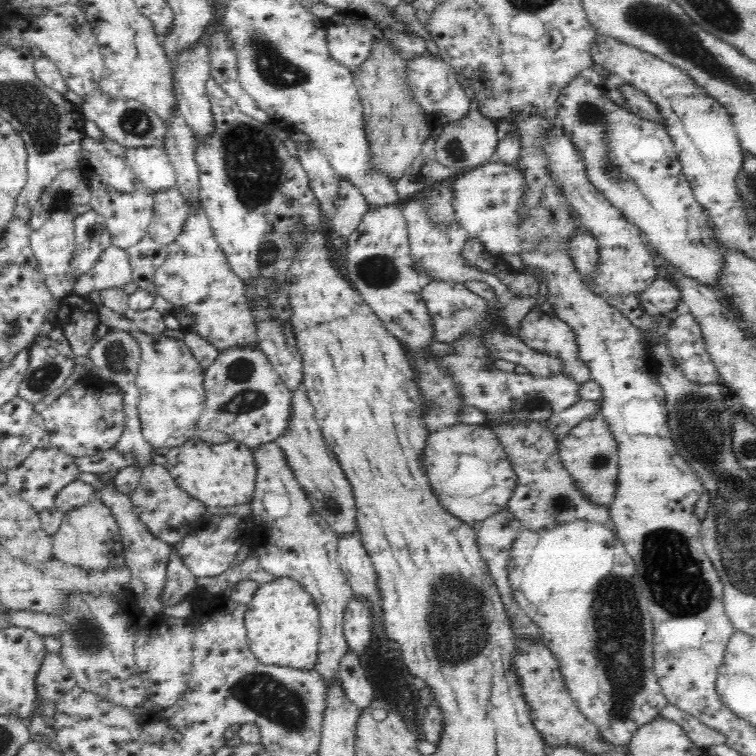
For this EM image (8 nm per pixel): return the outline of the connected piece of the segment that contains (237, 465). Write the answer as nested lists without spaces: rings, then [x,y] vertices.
[[[195,436],[174,448],[152,452],[153,462],[161,464],[174,477],[178,486],[205,506],[236,506],[249,503],[255,491],[257,464],[248,446],[236,441],[210,444]]]

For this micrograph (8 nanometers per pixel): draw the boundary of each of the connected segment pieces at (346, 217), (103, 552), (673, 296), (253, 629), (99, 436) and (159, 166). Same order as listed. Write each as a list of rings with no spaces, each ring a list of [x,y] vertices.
[[[340,177],[340,188],[336,198],[336,213],[330,223],[330,229],[334,236],[349,237],[354,232],[364,214],[368,212],[369,204],[366,197],[351,182]]]
[[[99,499],[66,512],[52,537],[53,558],[84,571],[105,572],[125,566],[125,550],[121,530],[111,510]]]
[[[658,277],[639,296],[644,312],[658,316],[674,312],[679,300],[681,300],[679,288],[667,277]]]
[[[277,577],[260,585],[245,612],[251,651],[262,664],[312,670],[318,656],[319,616],[316,602],[296,580]]]
[[[96,375],[84,376],[41,412],[51,444],[82,458],[114,448],[126,424],[122,397],[115,384]]]
[[[164,146],[150,148],[126,148],[126,164],[133,169],[139,183],[144,183],[153,191],[176,187],[177,176]]]

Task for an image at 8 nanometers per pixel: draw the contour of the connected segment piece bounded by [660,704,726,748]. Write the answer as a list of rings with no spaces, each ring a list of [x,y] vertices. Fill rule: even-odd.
[[[668,704],[660,711],[660,715],[678,723],[697,747],[705,748],[713,744],[724,744],[726,742],[726,735],[706,726],[696,717],[675,705]]]

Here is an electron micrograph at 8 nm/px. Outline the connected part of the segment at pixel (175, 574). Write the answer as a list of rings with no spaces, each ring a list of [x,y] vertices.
[[[173,548],[168,560],[166,588],[162,596],[163,605],[175,606],[186,601],[197,589],[197,577],[184,565],[178,551]]]

